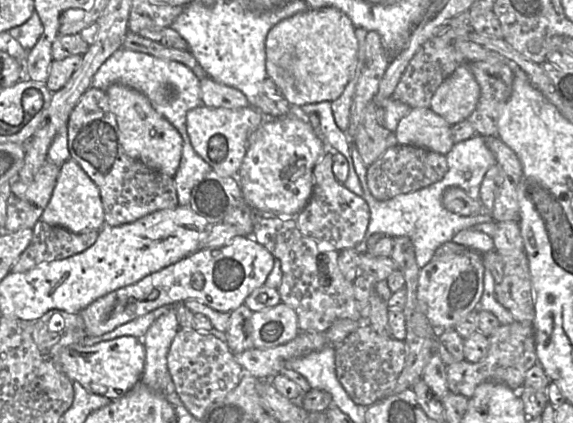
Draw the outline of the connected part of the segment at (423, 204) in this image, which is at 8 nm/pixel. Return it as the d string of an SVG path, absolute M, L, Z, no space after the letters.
M477 148L471 150L473 155L469 155L471 162L466 173L470 174L467 182L456 177L455 170L451 169L449 157L447 161L447 172L443 178L429 186L418 189L414 192L399 194L387 200L377 200L370 193L364 193L364 199L370 210L370 221L366 232L366 237L373 234L381 233L390 237L407 237L410 239L415 250L415 258L418 266L422 268L429 263L436 249L445 242L452 240L453 236L461 230L468 229L477 224L494 221L490 212L486 209L480 210L477 214L471 216L462 216L446 209L441 201L443 192L449 187L459 187L463 189L467 195L475 199L474 185L478 186L478 182L482 175L485 176L489 168L495 165L495 157L489 148Z

